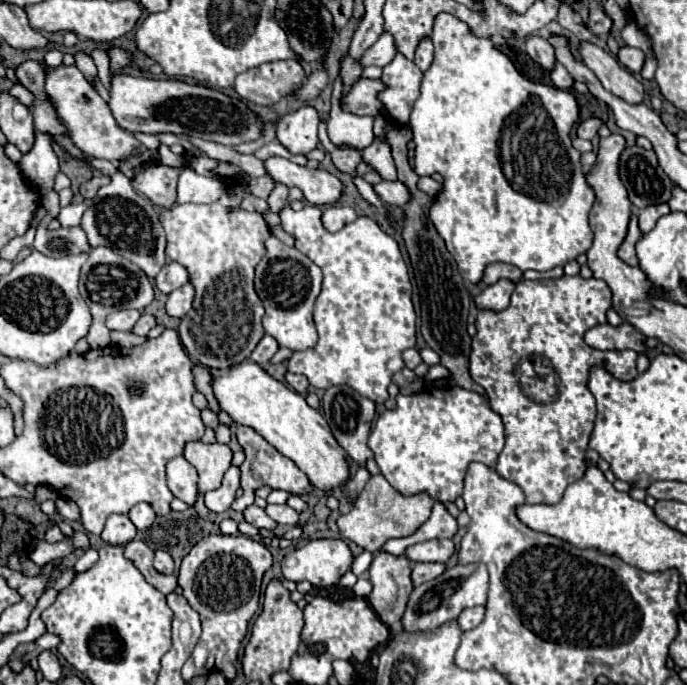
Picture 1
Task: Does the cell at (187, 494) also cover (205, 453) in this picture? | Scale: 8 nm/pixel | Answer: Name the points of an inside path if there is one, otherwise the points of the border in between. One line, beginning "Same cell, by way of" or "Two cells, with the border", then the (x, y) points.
Two cells, with the border (183, 455), (185, 457), (185, 460), (187, 460), (189, 464), (192, 464), (195, 467), (195, 470), (197, 470), (197, 486), (200, 493)

